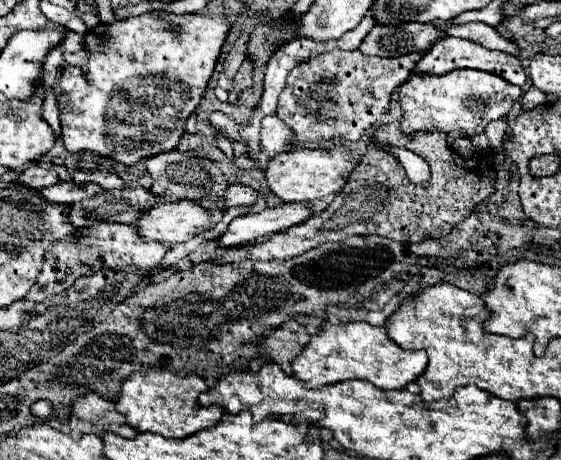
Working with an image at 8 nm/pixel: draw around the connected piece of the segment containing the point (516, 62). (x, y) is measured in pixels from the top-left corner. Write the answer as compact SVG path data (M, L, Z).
M445 36L441 38L427 54L421 56L421 60L417 62L417 66L413 68L413 72L429 72L429 74L447 74L451 70L457 70L457 68L473 68L473 70L483 70L483 72L491 72L491 74L497 74L501 76L503 80L511 82L511 84L517 84L517 86L523 86L525 80L527 80L527 74L525 74L525 68L521 64L519 58L511 56L511 54L505 54L505 52L497 52L497 50L487 50L471 40L463 40L463 38L453 38L453 36Z

